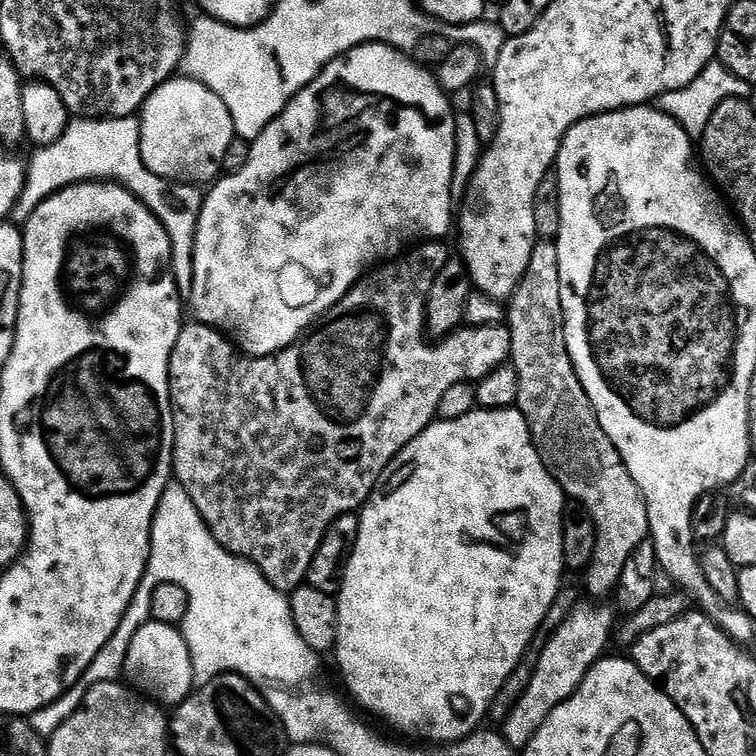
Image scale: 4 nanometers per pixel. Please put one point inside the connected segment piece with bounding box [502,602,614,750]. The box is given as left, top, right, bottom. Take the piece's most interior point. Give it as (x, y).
(578, 644)

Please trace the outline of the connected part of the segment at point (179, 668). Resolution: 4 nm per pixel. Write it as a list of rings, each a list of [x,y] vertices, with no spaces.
[[[148,621],[136,632],[127,654],[125,675],[137,691],[170,708],[183,704],[196,686],[192,654],[183,633],[175,625],[160,621]]]

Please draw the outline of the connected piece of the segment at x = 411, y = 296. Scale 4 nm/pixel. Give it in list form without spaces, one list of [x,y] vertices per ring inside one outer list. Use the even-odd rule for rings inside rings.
[[[444,242],[421,243],[419,246],[413,247],[407,254],[369,272],[364,279],[359,280],[352,287],[347,296],[340,299],[319,323],[305,332],[296,343],[289,348],[283,348],[274,356],[249,359],[247,361],[249,363],[248,380],[244,376],[240,376],[236,380],[236,363],[242,359],[242,356],[237,345],[229,342],[223,332],[209,328],[207,324],[199,322],[185,323],[180,330],[180,337],[174,346],[172,361],[168,367],[168,381],[172,391],[174,430],[176,431],[175,479],[184,487],[186,494],[190,494],[198,514],[204,523],[211,528],[212,536],[217,542],[227,552],[232,552],[234,555],[259,566],[264,577],[279,592],[291,594],[305,583],[304,575],[316,564],[316,555],[324,541],[324,533],[332,527],[338,517],[347,516],[363,509],[364,505],[368,503],[369,496],[379,484],[381,476],[387,470],[389,462],[407,444],[414,442],[414,438],[418,438],[418,434],[425,432],[437,419],[442,394],[446,394],[446,390],[450,390],[450,386],[483,380],[486,374],[490,374],[495,368],[499,368],[512,355],[512,334],[504,326],[495,328],[469,328],[464,326],[451,333],[450,338],[437,343],[440,344],[437,348],[428,344],[429,337],[426,335],[428,295],[431,294],[434,282],[450,259],[446,245],[447,243]],[[235,392],[238,399],[248,399],[250,403],[256,404],[256,412],[239,412],[238,409],[231,408],[228,403],[231,402],[232,395]]]

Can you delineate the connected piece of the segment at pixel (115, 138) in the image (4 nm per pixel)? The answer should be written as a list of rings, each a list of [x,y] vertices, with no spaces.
[[[136,116],[76,118],[69,123],[58,142],[37,147],[35,151],[32,164],[30,160],[27,165],[28,183],[24,185],[18,205],[19,211],[24,214],[34,211],[45,198],[71,184],[112,182],[117,178],[132,182],[128,180],[142,172],[140,121]]]

